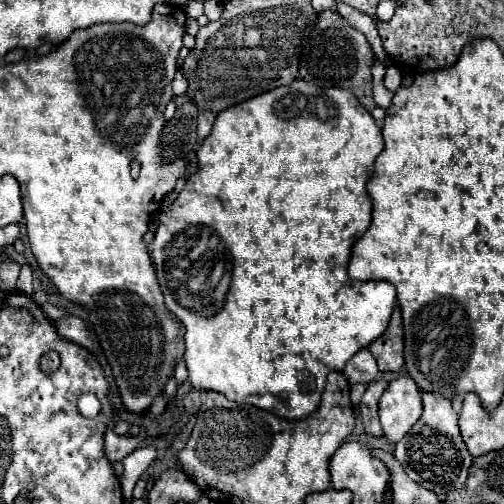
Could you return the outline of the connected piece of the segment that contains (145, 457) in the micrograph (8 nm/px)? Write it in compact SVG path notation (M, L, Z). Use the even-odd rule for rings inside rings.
M147 446L147 448L135 450L133 454L129 454L129 456L123 460L125 472L123 472L123 476L121 476L121 486L123 486L123 498L125 498L125 500L131 498L131 492L133 492L135 482L137 482L139 476L149 468L149 464L153 462L153 458L155 458L155 448L153 448L153 446Z

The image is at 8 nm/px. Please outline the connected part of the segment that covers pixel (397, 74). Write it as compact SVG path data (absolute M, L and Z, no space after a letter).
M389 66L387 68L387 74L385 74L385 86L387 86L387 90L391 90L391 92L397 92L397 88L401 86L401 70L397 68L397 66Z

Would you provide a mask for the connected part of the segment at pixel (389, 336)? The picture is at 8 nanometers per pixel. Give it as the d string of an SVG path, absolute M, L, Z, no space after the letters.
M395 306L387 330L369 346L375 356L381 372L401 372L405 366L403 360L403 320L401 308Z

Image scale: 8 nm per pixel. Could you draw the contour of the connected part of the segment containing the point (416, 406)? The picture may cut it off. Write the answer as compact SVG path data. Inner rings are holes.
M413 378L391 380L379 402L379 418L387 442L397 444L421 418L421 392Z

